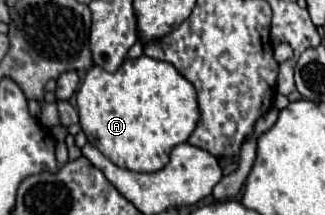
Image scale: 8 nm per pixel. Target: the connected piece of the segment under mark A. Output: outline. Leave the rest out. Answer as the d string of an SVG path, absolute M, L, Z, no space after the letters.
M147 55L127 59L115 73L93 65L79 91L77 111L87 141L117 167L153 173L169 163L169 151L195 131L199 107L195 87L165 61Z

